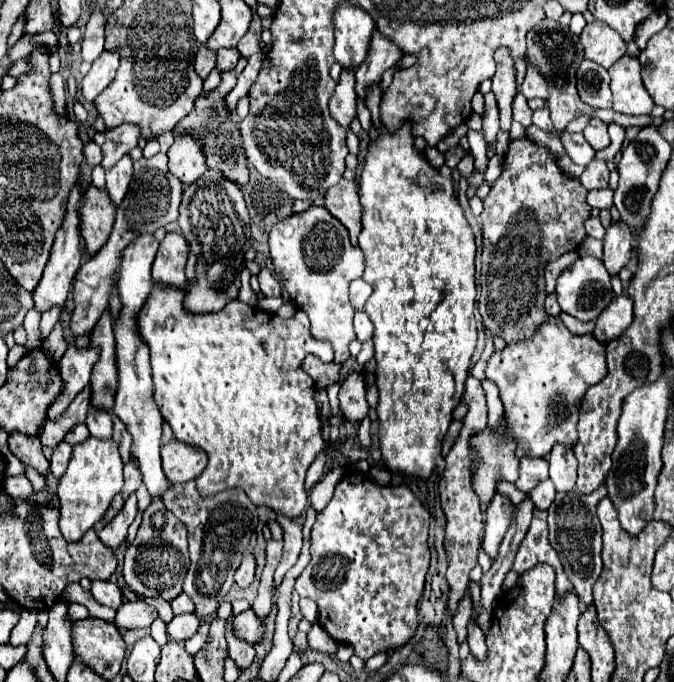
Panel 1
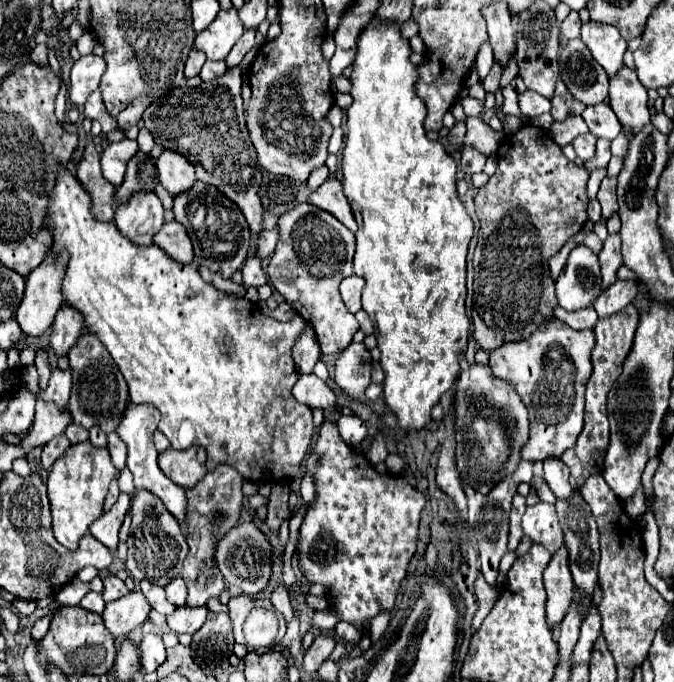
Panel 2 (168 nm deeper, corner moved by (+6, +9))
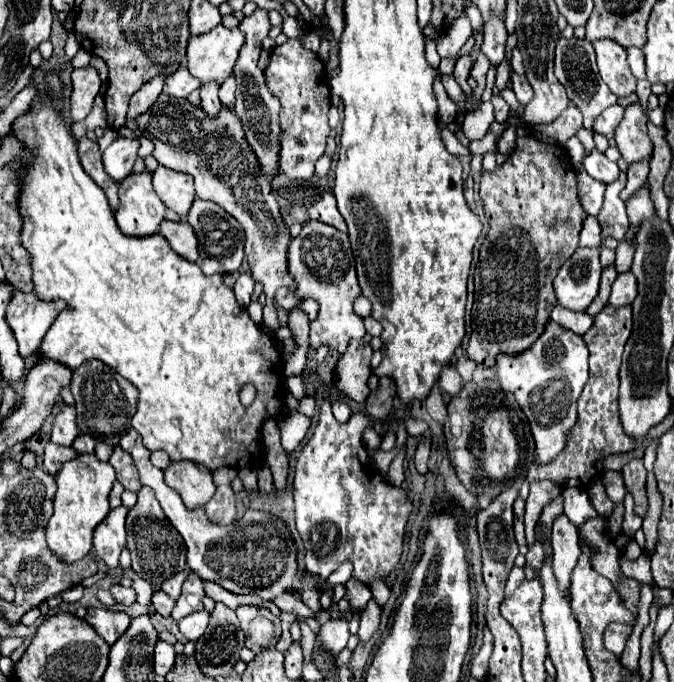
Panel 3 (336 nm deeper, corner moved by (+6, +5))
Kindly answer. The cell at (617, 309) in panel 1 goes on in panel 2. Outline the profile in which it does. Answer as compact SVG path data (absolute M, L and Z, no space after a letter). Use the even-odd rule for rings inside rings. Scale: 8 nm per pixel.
M617 280L595 300L593 308L597 310L599 318L607 318L621 312L627 304L631 304L635 294L637 294L637 286L633 280Z

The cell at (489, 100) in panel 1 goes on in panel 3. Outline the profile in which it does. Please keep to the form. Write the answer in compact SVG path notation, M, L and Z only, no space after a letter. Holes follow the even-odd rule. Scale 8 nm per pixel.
M491 16L491 20L485 22L485 42L481 46L483 54L491 60L491 64L501 64L505 58L505 42L507 42L507 30L503 16Z

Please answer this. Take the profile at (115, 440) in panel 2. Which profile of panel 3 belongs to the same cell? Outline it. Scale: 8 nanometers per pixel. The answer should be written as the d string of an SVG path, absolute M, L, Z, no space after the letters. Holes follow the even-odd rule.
M115 446L109 464L115 468L117 480L119 480L127 490L137 492L137 490L141 488L141 484L139 484L139 474L137 474L137 466L135 466L131 454L127 454L121 446Z

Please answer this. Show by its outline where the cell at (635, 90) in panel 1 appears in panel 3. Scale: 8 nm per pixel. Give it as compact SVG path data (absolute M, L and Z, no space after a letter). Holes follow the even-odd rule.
M639 104L627 108L627 116L615 130L615 144L619 154L629 162L645 162L653 156L653 144L647 136L647 118Z

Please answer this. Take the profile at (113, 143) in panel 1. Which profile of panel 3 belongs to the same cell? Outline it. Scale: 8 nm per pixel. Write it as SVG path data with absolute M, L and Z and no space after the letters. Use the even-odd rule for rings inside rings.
M155 76L147 84L143 84L143 88L139 88L139 92L135 92L135 96L131 96L127 116L137 118L139 114L143 114L157 100L157 96L161 94L163 82L165 82L163 76Z

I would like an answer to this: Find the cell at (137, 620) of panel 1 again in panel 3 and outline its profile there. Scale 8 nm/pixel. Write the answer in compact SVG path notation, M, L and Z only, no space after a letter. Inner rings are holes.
M89 608L85 620L109 646L115 644L115 640L127 630L127 624L131 622L125 612L111 608Z

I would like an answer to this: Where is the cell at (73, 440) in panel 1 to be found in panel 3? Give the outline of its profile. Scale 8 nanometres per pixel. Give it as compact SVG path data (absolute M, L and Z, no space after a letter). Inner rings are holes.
M81 434L79 440L75 440L73 448L79 452L79 454L93 454L95 452L95 438L93 436L87 436L87 434Z

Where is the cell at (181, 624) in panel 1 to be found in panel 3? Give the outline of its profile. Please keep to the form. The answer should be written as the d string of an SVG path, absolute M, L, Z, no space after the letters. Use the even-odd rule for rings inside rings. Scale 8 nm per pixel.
M201 610L201 612L193 612L189 616L185 616L183 620L179 620L179 630L183 632L183 636L191 642L197 642L205 628L207 628L207 622L209 622L209 614L207 610Z

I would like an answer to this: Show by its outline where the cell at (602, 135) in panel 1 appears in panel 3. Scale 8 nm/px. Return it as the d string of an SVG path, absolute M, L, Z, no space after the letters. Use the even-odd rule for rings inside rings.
M613 104L611 108L607 108L593 124L593 130L599 132L599 134L611 134L619 122L623 120L623 114L625 114L625 104Z

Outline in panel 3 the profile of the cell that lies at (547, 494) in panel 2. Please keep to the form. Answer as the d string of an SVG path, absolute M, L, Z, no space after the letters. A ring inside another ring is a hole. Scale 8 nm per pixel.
M565 514L555 518L553 522L551 544L555 550L553 570L555 570L559 588L567 590L571 568L575 568L575 560L579 558L579 530L575 524L571 524L571 520L567 520Z

